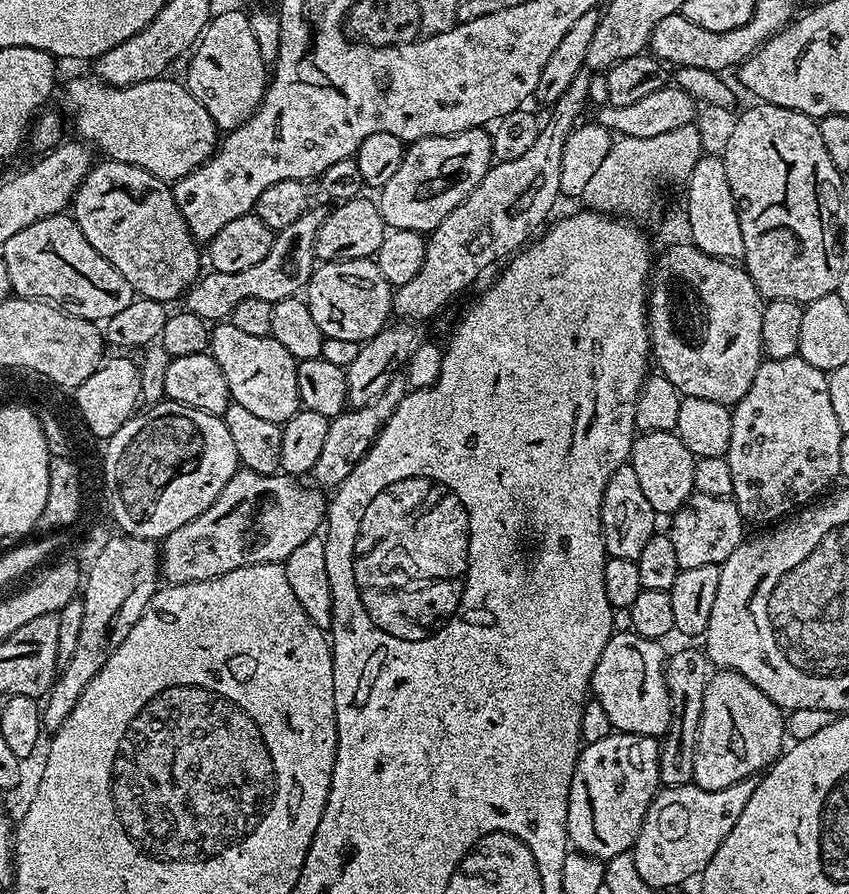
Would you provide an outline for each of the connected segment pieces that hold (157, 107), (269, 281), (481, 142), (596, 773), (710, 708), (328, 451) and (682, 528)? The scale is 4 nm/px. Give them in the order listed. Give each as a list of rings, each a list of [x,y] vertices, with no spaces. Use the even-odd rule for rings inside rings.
[[[88,75],[88,76],[76,76],[76,77],[73,78],[73,80],[66,81],[65,84],[64,84],[64,81],[63,81],[62,92],[63,92],[63,88],[64,88],[64,108],[65,108],[65,109],[63,108],[63,111],[66,113],[66,116],[67,116],[66,111],[68,111],[68,116],[69,117],[67,116],[67,119],[70,121],[70,124],[71,124],[70,119],[72,119],[72,124],[73,124],[74,127],[76,127],[76,132],[77,132],[77,133],[75,132],[75,135],[77,137],[79,137],[79,139],[81,141],[83,141],[83,143],[85,143],[89,146],[94,146],[95,151],[97,153],[104,152],[104,153],[100,153],[100,154],[103,154],[105,157],[107,157],[107,159],[117,160],[118,162],[126,162],[130,166],[138,166],[142,170],[146,170],[150,174],[154,174],[160,180],[175,182],[177,180],[181,180],[181,178],[183,178],[184,176],[189,176],[189,174],[191,174],[194,169],[196,169],[198,166],[202,166],[203,164],[205,164],[205,162],[207,162],[208,159],[210,159],[212,157],[213,152],[216,151],[216,149],[218,147],[218,129],[216,127],[216,123],[214,122],[214,118],[210,118],[210,114],[206,114],[206,106],[202,106],[202,102],[198,102],[194,98],[194,94],[190,94],[190,90],[188,89],[188,87],[185,86],[183,83],[181,83],[181,81],[180,81],[180,84],[179,84],[179,82],[176,81],[176,80],[168,80],[169,78],[161,78],[159,80],[151,80],[150,82],[138,82],[134,86],[126,86],[125,88],[111,88],[111,86],[109,86],[109,84],[103,83],[103,82],[93,78],[91,75]]]
[[[327,207],[307,208],[295,222],[290,222],[290,226],[279,229],[273,235],[270,250],[266,250],[266,258],[250,266],[250,270],[238,270],[235,274],[205,271],[188,288],[182,300],[183,307],[205,322],[224,322],[231,317],[234,306],[238,306],[238,302],[243,302],[245,298],[262,298],[273,305],[279,300],[303,293],[318,263],[316,238],[328,213]]]
[[[471,128],[449,136],[427,136],[411,141],[404,149],[402,166],[398,166],[398,170],[390,177],[390,182],[386,182],[386,186],[378,192],[380,213],[385,225],[389,229],[432,233],[440,225],[442,218],[446,218],[450,210],[457,208],[471,194],[474,186],[478,186],[478,182],[482,182],[493,163],[492,137],[484,128]]]
[[[613,730],[598,742],[584,744],[574,766],[574,778],[570,782],[568,795],[566,830],[569,845],[585,856],[593,856],[605,862],[623,852],[631,852],[638,838],[638,830],[642,830],[646,810],[650,810],[650,802],[661,787],[660,740],[657,737]]]
[[[713,671],[702,698],[702,722],[694,754],[692,783],[702,790],[722,790],[734,786],[734,782],[755,777],[781,755],[784,740],[786,716],[776,703],[766,698],[754,682],[742,678],[742,674]]]
[[[393,378],[372,402],[366,402],[366,406],[345,410],[340,415],[329,419],[326,439],[322,442],[322,454],[318,454],[318,462],[314,462],[310,473],[311,479],[316,479],[317,481],[313,481],[321,489],[335,489],[348,477],[350,470],[354,470],[356,463],[372,449],[377,434],[384,429],[384,423],[390,418],[390,414],[394,414],[398,402],[402,402],[405,394],[405,381]]]
[[[693,491],[692,497],[673,512],[670,517],[670,535],[680,569],[690,566],[710,566],[723,564],[740,543],[746,539],[746,521],[738,510],[736,501],[731,498],[712,498],[710,494]]]

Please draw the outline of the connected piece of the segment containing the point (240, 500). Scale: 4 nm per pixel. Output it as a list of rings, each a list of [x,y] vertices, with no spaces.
[[[241,467],[198,518],[178,526],[174,534],[164,539],[160,548],[163,579],[168,584],[202,582],[242,566],[283,564],[296,547],[317,535],[325,523],[325,493],[319,487],[311,487],[287,474],[263,476]]]

